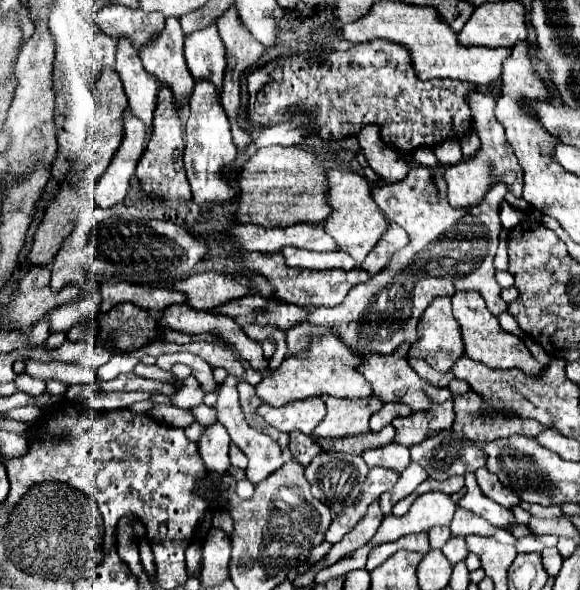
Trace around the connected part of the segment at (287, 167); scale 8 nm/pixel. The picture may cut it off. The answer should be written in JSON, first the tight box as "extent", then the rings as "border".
{"extent":[234,146,330,226],"border":[[[298,146],[260,148],[240,168],[236,184],[240,188],[240,208],[234,218],[240,224],[256,226],[292,226],[298,222],[320,222],[330,214],[326,204],[326,178],[322,162],[314,152]]]}

